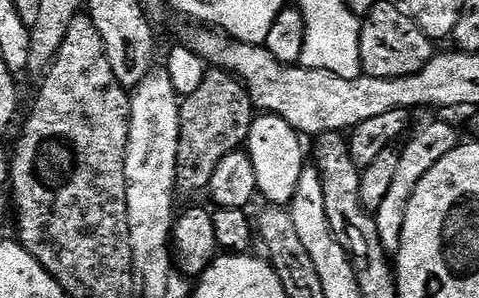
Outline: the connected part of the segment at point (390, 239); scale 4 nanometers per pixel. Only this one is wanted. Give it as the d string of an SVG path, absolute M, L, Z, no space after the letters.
M430 123L427 127L420 128L414 136L412 135L409 136L410 144L398 151L400 165L396 165L392 186L388 188L388 194L384 196L380 209L373 212L376 229L380 233L380 245L387 253L396 253L400 249L404 213L408 213L408 201L412 201L412 193L416 193L416 185L420 185L424 173L428 173L428 169L432 169L432 165L436 165L440 157L448 157L448 153L452 153L452 149L460 142L460 136L454 132L454 127L450 123Z

